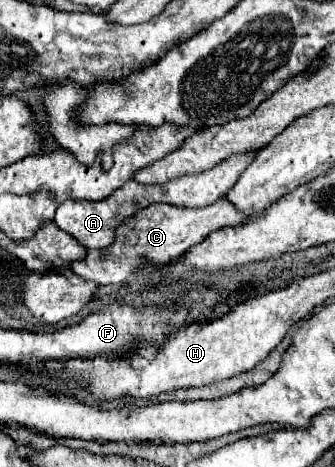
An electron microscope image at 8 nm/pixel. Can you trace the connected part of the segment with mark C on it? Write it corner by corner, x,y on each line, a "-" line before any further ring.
220,198
216,204
206,208
174,208
170,204
150,204
148,208
142,208
136,216
126,220
122,226
118,226
116,240
106,250
88,250
88,256
80,262
74,262
70,270
84,278
94,280
100,286
122,286
130,280
130,276
140,268
140,262
150,264
168,264
172,260
178,260
184,256
192,246
200,244
210,232
226,226
238,226
244,222
246,216
238,212
226,198

